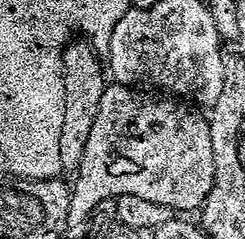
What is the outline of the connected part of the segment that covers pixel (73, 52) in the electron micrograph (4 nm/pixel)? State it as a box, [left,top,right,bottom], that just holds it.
[60,40,106,171]

